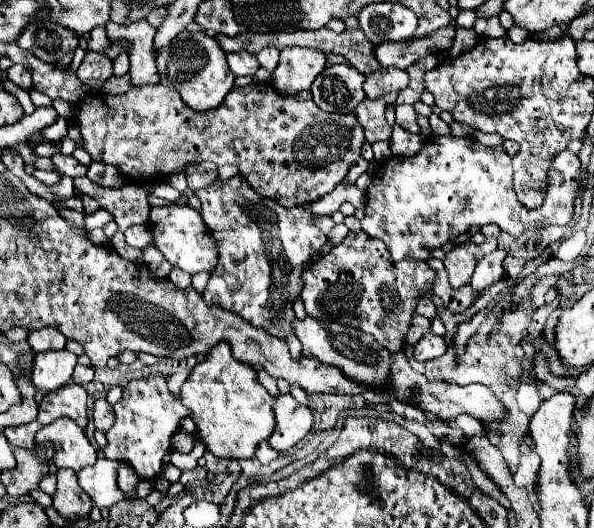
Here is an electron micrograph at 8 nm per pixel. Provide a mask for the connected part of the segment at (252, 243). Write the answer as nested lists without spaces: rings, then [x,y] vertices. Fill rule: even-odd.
[[[238,175],[198,189],[196,197],[202,201],[204,223],[218,243],[218,265],[202,293],[204,301],[238,313],[254,327],[262,327],[286,343],[288,335],[294,333],[292,305],[302,293],[302,271],[322,259],[320,249],[326,237],[314,223],[318,215],[306,205],[284,209],[252,191]]]

